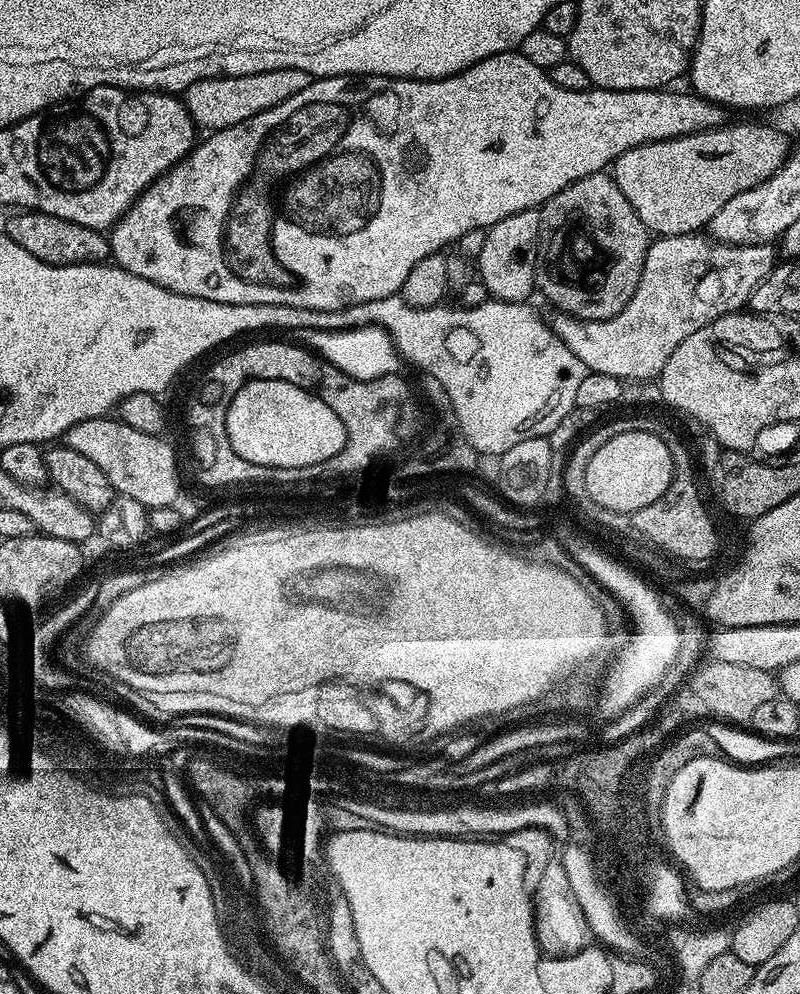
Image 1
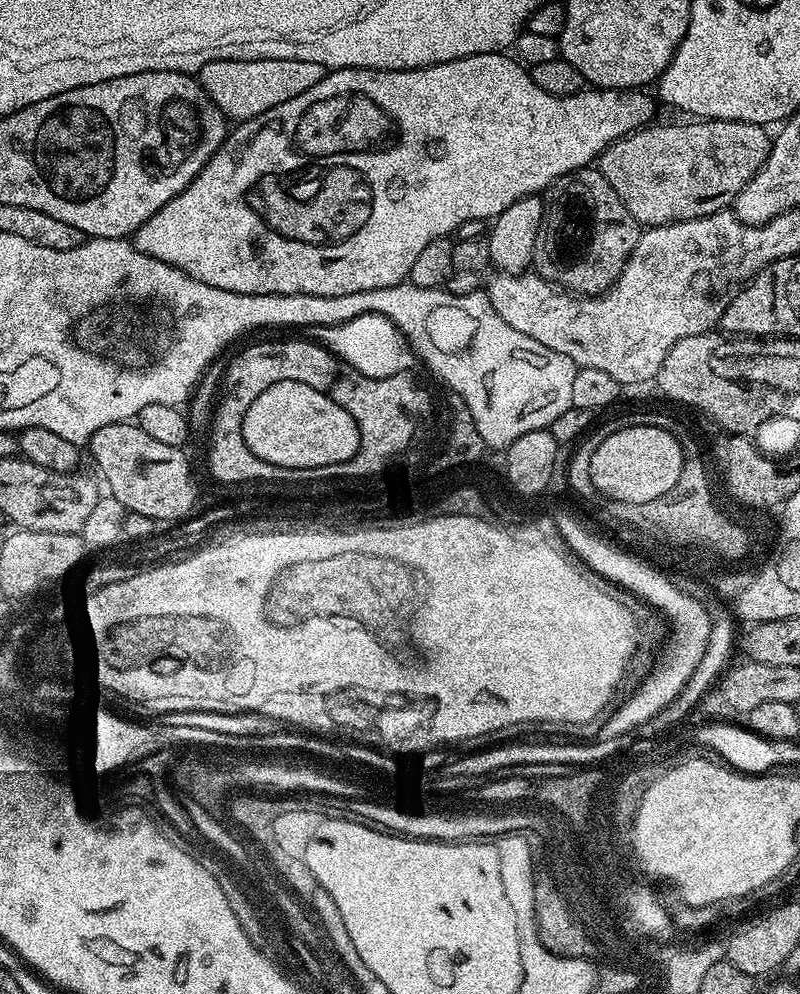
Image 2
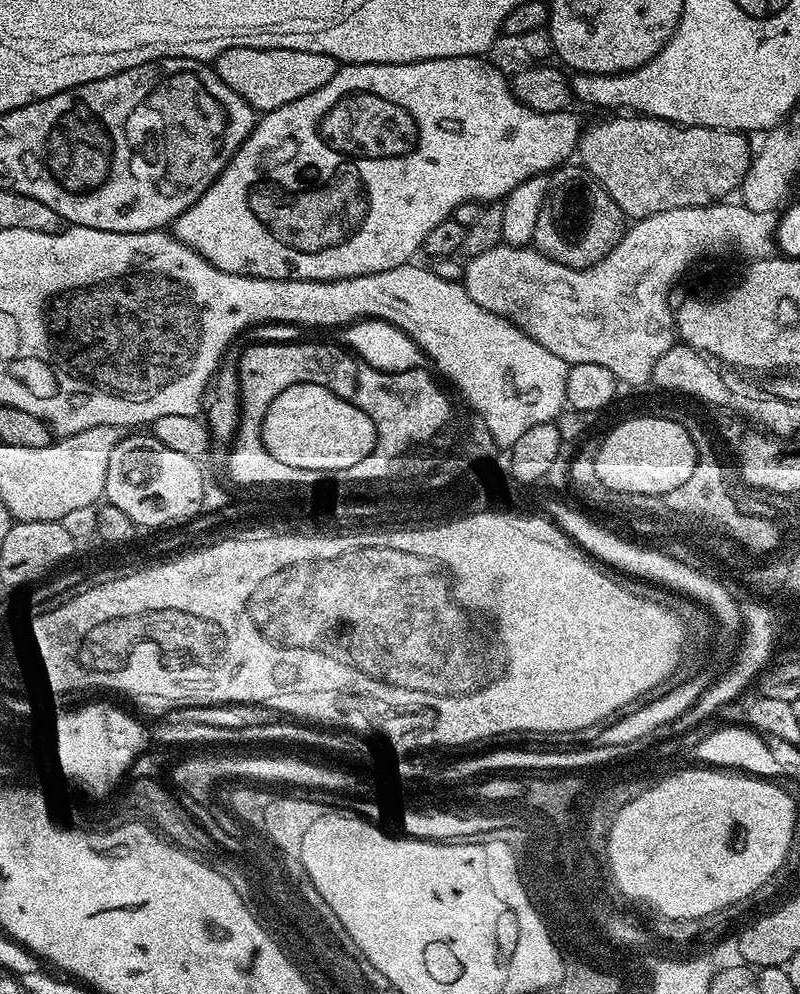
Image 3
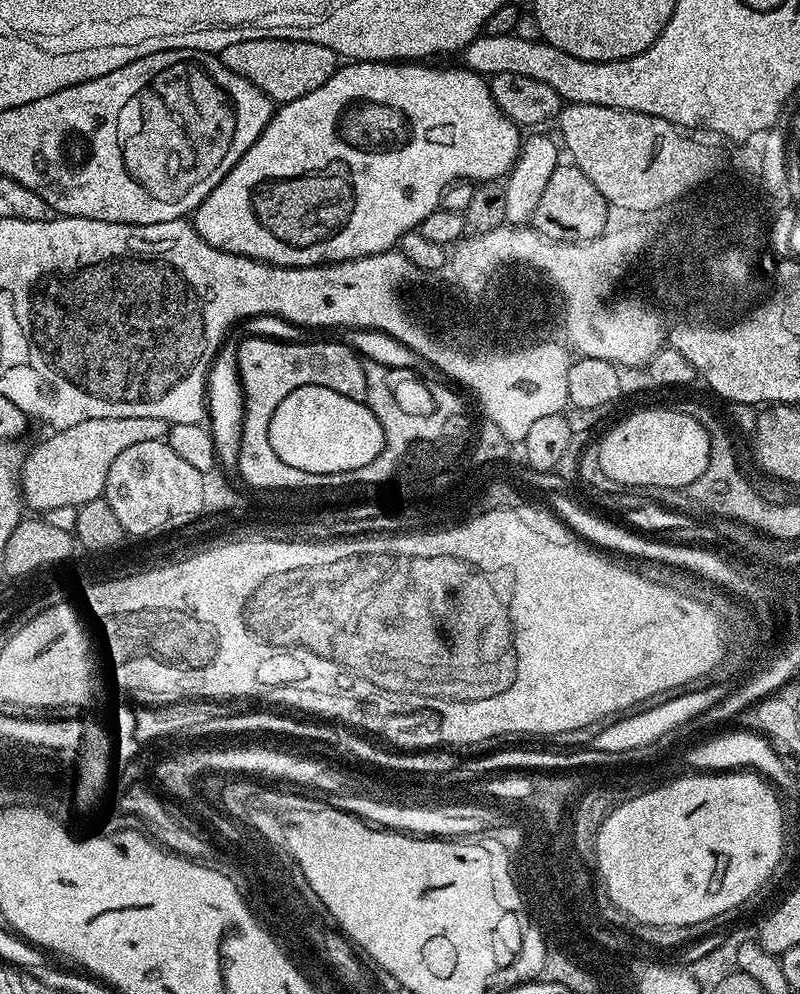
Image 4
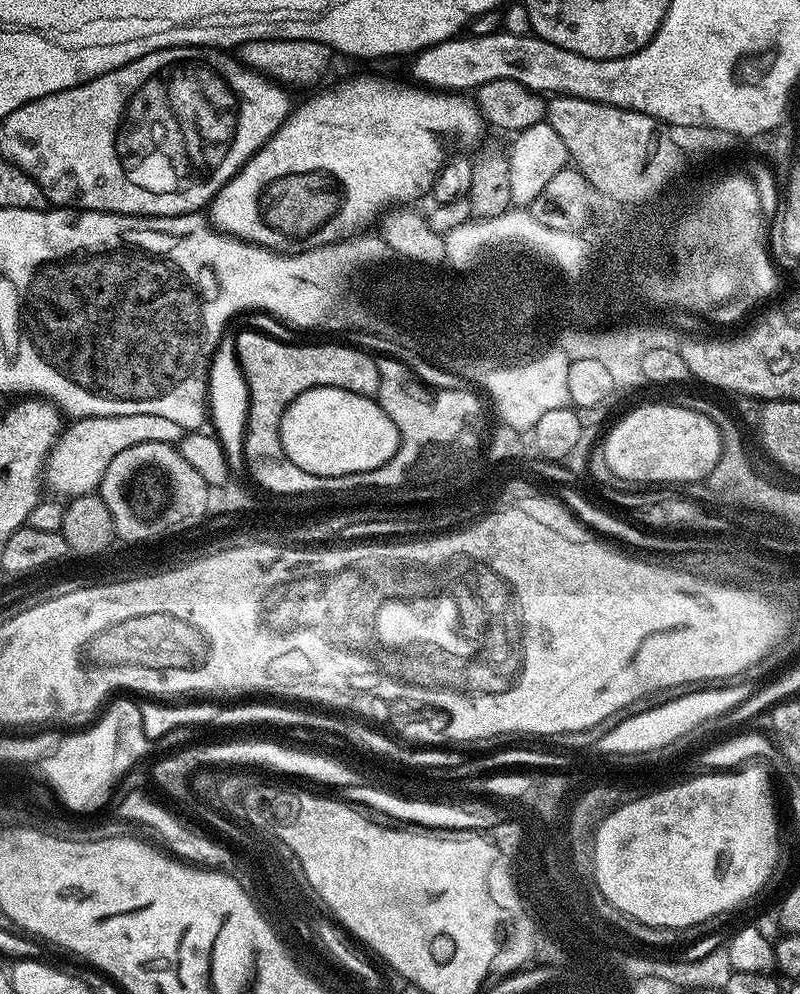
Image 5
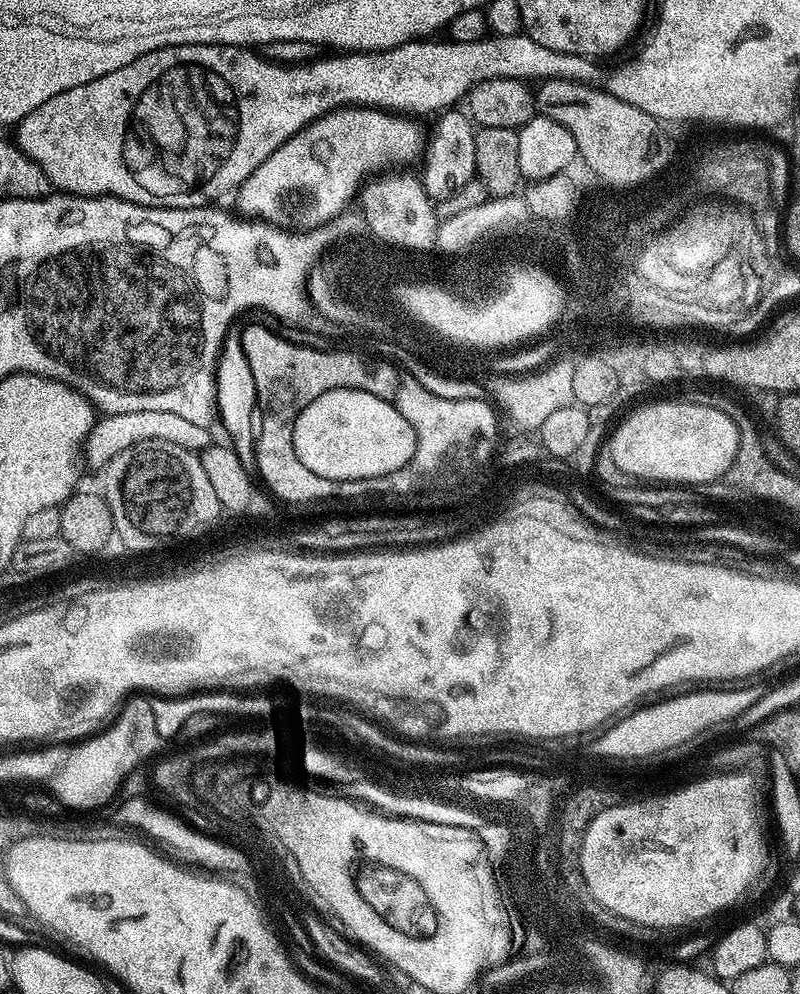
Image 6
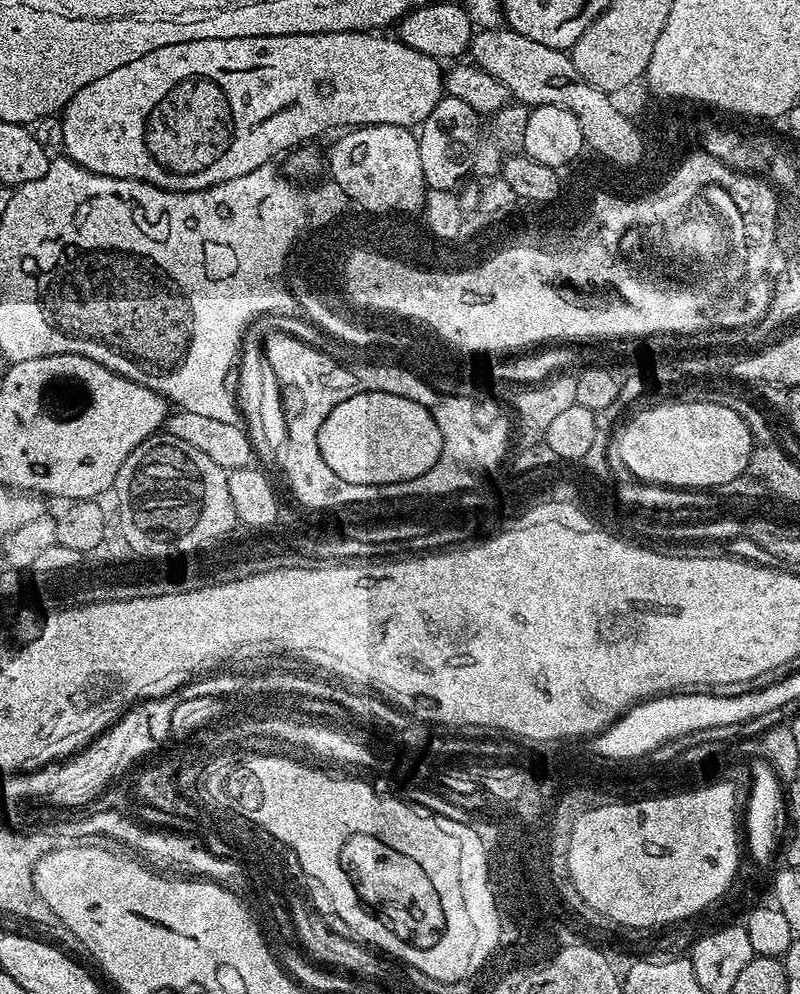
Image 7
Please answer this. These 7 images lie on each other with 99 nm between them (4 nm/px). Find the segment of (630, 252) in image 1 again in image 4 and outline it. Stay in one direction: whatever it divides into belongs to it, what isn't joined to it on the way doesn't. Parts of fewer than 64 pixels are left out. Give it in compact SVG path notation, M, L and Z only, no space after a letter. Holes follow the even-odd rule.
M571 162L557 164L554 174L550 174L550 182L546 182L546 191L538 202L538 210L534 210L530 221L531 227L546 239L563 242L583 242L596 240L605 235L608 224L610 205L603 194L582 174L582 170Z

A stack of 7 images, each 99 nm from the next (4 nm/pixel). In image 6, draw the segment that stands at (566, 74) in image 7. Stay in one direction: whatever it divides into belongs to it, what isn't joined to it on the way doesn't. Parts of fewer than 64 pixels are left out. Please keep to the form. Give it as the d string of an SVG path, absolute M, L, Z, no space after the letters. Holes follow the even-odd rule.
M543 79L534 88L537 113L570 130L579 159L598 181L612 188L641 181L654 159L651 115L614 98L603 87L592 86L579 80Z

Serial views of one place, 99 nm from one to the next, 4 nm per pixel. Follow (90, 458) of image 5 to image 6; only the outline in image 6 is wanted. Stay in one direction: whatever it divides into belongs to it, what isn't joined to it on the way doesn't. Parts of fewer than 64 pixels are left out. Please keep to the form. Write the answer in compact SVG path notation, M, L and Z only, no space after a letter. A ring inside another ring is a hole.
M134 410L126 414L108 414L99 419L93 425L92 435L88 442L92 454L99 461L99 465L106 465L122 450L130 450L138 442L150 442L151 440L165 440L174 442L174 446L182 446L186 450L194 453L201 453L213 443L214 437L211 436L208 428L198 426L194 422L188 422L179 414L169 414L167 410Z

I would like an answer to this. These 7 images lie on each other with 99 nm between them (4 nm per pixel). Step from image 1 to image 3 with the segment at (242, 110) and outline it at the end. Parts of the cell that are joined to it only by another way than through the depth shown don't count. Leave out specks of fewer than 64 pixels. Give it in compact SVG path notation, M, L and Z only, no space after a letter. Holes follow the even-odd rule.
M236 46L224 50L212 62L216 73L235 93L259 113L305 97L334 78L340 67L333 56L321 52L286 50L285 48L256 48Z

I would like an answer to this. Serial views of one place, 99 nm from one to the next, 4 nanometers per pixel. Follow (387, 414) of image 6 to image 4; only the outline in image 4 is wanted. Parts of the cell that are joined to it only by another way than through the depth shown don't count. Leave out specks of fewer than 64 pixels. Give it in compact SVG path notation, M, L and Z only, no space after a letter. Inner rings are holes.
M302 386L286 394L278 410L274 410L274 416L280 416L280 410L288 412L288 416L284 416L284 428L288 428L288 432L276 432L276 420L270 418L270 446L274 446L274 454L278 454L286 466L294 466L310 474L356 471L373 462L384 446L384 432L376 417L372 420L324 420L324 416L340 416L340 412L344 412L340 404L349 404L350 401L350 398L322 386ZM308 392L330 397L328 412L324 412L324 408L320 408L320 400L316 400L316 396L308 396Z

